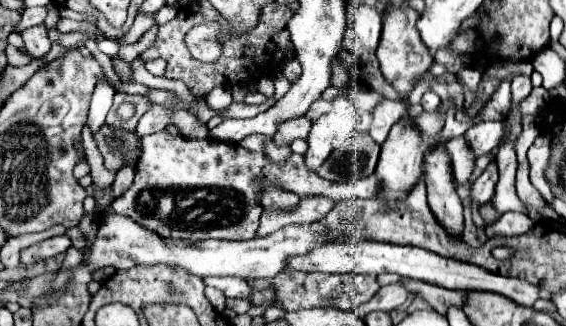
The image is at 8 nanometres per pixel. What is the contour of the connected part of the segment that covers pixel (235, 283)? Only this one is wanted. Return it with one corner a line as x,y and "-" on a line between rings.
203,277
203,283
221,289
225,297
231,297
231,299
245,299
249,303
253,299
251,287
241,277

